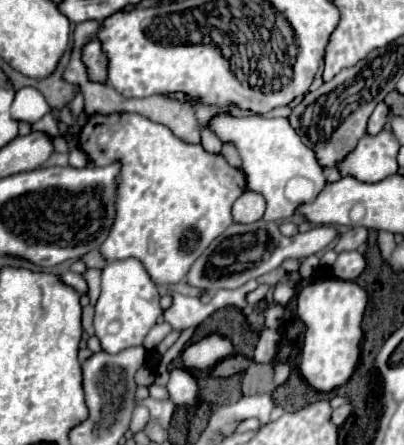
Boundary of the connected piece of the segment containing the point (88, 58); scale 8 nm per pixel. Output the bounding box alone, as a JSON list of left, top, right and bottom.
[83,39,107,81]

